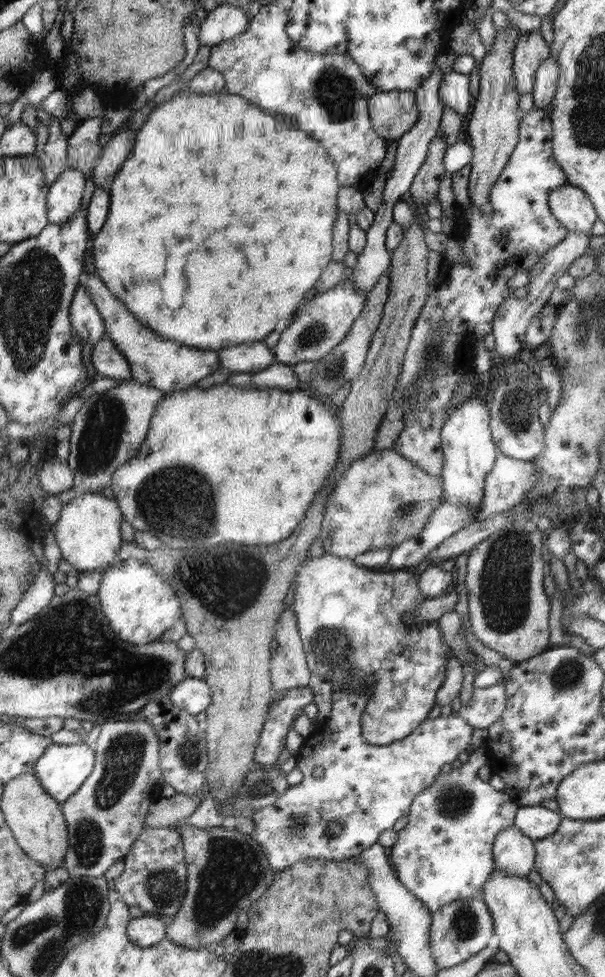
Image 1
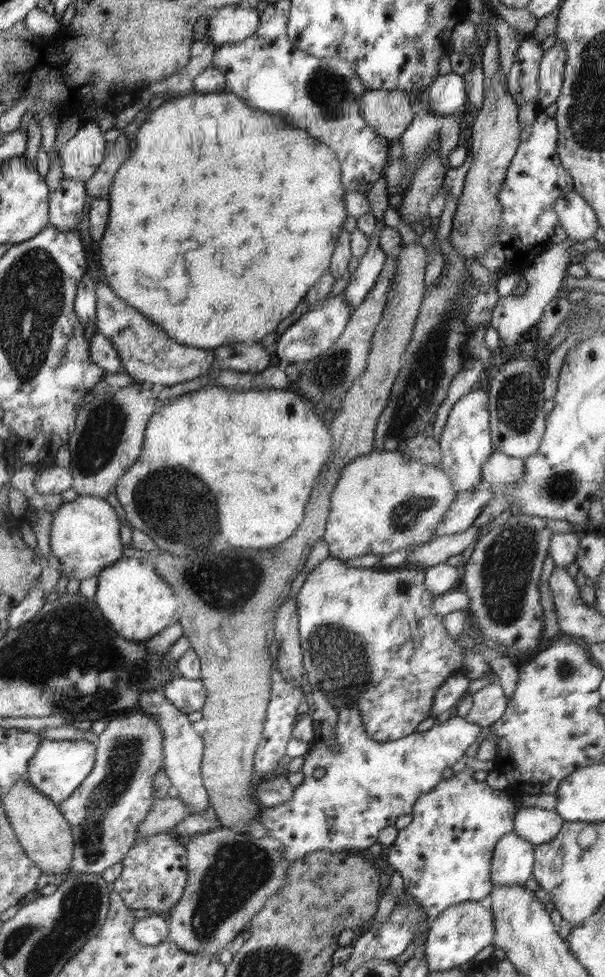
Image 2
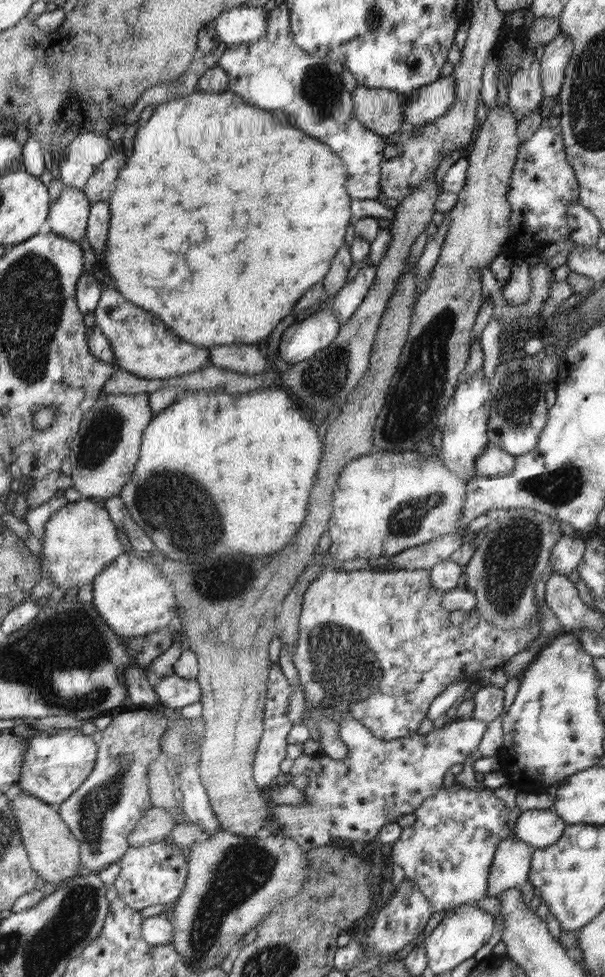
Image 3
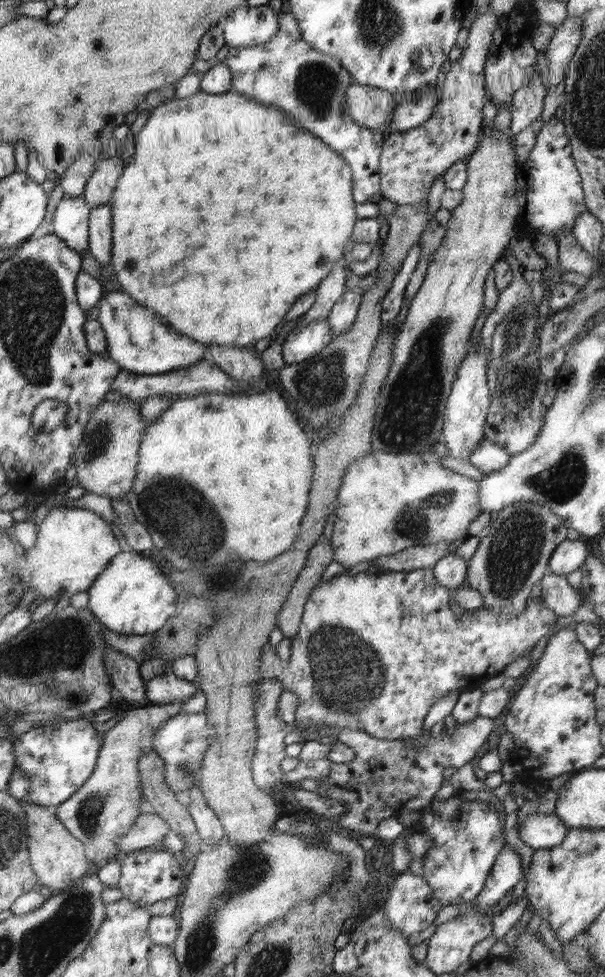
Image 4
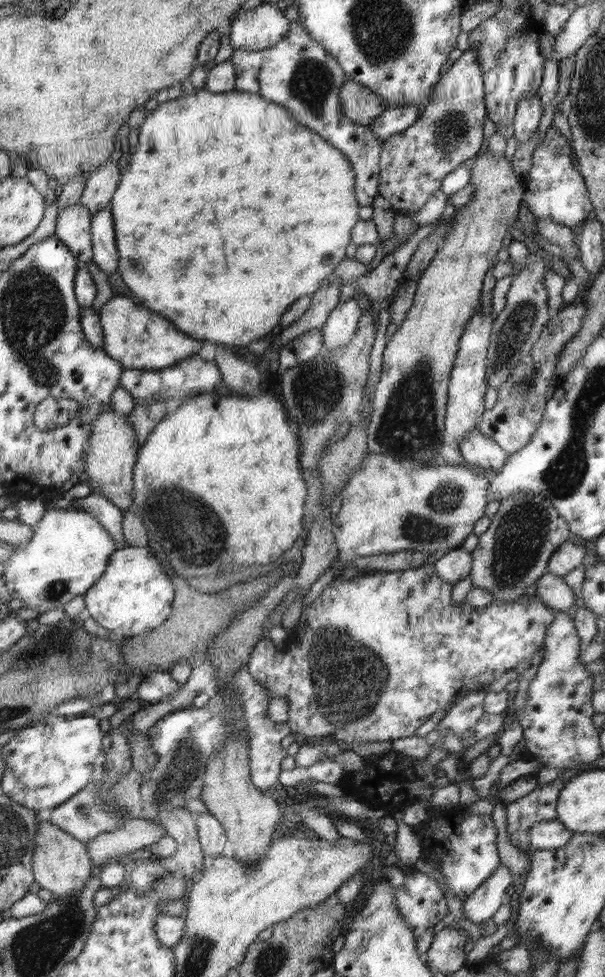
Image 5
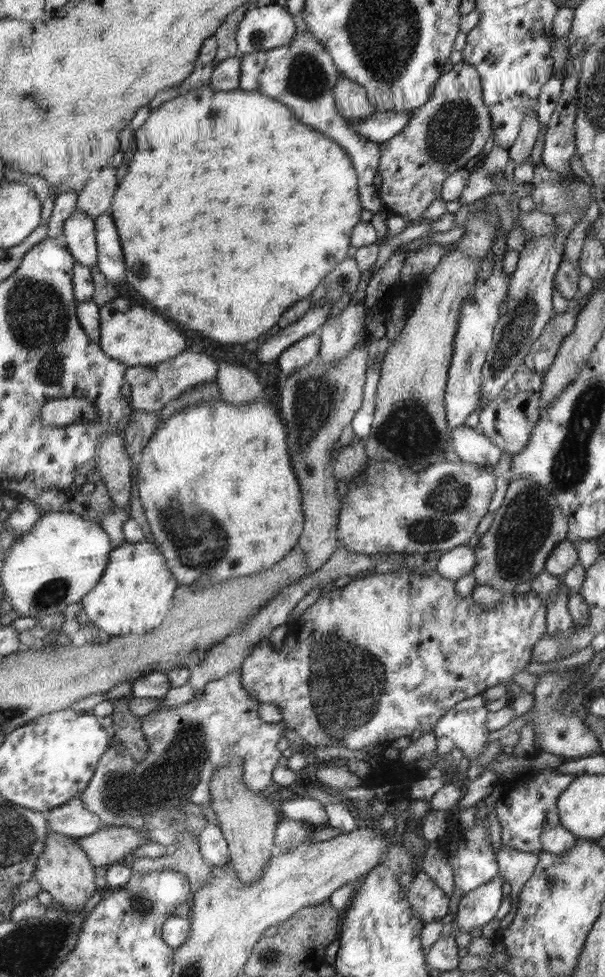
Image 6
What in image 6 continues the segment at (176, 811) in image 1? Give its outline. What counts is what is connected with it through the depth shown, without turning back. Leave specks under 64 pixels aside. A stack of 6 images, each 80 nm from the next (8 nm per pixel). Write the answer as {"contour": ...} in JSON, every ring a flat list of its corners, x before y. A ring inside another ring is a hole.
{"contour":[[110,826,101,828,94,835,76,839,84,852,101,871,130,854,136,847,146,843,147,836,131,826]]}

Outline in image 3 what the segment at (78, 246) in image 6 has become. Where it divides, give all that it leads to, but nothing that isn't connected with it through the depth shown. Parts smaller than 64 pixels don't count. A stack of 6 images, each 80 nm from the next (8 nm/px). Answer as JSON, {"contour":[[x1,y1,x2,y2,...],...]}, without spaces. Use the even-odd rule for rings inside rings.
{"contour":[[65,186,60,196,52,201,48,230,68,240,80,242,87,234,88,210,91,210,91,206,84,191]]}

